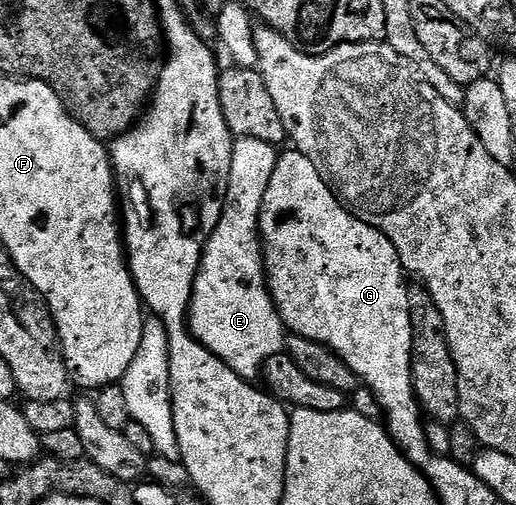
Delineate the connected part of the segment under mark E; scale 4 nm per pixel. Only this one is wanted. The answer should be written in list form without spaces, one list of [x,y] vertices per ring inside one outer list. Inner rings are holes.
[[[238,137],[234,140],[229,186],[223,198],[225,206],[215,231],[205,245],[205,253],[201,256],[201,266],[193,284],[193,298],[189,304],[187,324],[193,336],[199,343],[203,343],[203,347],[210,349],[216,357],[222,357],[231,367],[231,371],[235,371],[246,379],[257,379],[262,376],[267,359],[271,359],[271,355],[284,350],[287,336],[285,324],[281,322],[273,296],[269,294],[265,255],[259,236],[263,195],[267,191],[267,183],[271,183],[271,174],[275,172],[278,156],[278,146],[263,143],[263,139]]]

